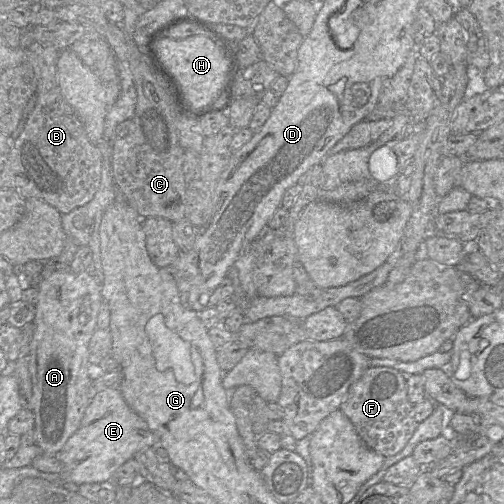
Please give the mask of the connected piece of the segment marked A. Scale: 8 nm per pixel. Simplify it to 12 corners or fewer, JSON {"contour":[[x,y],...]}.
{"contour":[[87,271],[38,283],[33,437],[55,455],[94,396],[102,305]]}

